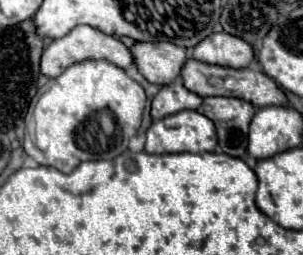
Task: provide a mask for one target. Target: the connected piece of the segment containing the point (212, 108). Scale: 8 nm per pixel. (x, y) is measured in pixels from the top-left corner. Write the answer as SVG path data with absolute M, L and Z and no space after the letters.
M203 97L199 113L215 123L223 153L241 157L251 167L255 165L255 161L247 157L247 129L255 115L255 107L249 101L237 97Z

